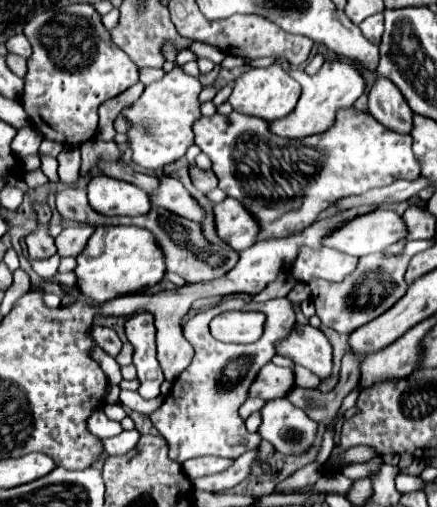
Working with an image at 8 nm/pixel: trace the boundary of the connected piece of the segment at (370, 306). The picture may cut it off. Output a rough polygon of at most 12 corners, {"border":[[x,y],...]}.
{"border":[[411,251],[359,259],[341,283],[309,281],[321,325],[353,333],[409,289]]}

